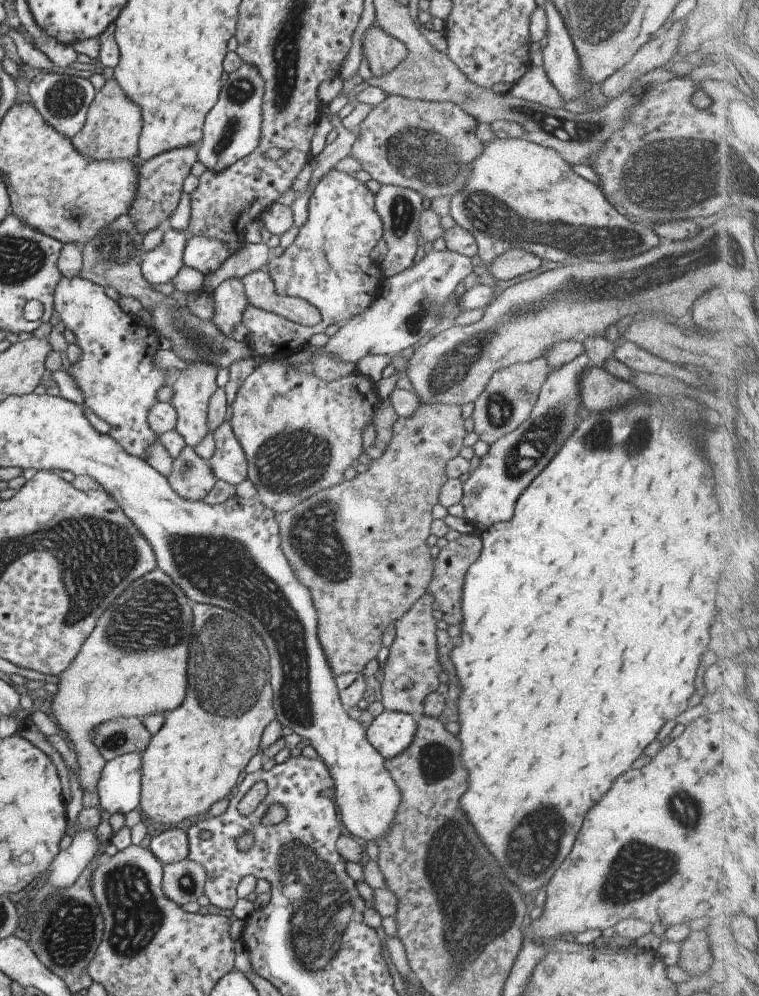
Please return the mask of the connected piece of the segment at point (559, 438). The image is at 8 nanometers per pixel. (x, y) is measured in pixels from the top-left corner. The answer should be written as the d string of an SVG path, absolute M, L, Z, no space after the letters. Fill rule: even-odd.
M581 353L571 362L551 369L539 386L539 394L529 416L515 430L489 444L485 454L479 458L478 466L462 479L460 504L465 518L475 522L479 528L492 528L513 516L517 497L535 478L535 474L543 470L551 454L555 454L559 442L563 442L563 438L579 424L579 376L590 366L587 355Z

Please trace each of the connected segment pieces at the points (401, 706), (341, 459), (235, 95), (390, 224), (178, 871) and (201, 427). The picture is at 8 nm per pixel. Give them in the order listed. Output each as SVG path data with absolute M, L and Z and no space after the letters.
M431 593L421 595L401 618L395 622L395 636L389 647L383 666L380 684L381 704L385 711L409 714L417 718L424 714L423 698L439 688L439 656L435 638L435 618L431 614Z
M275 358L254 368L237 390L230 425L245 454L247 480L255 487L256 499L274 513L285 512L311 494L339 484L343 472L363 454L361 432L367 424L374 422L373 414L381 401L373 389L374 383L358 372L333 382L323 382L313 373L283 368Z
M242 62L233 72L224 75L217 100L205 115L201 142L196 147L196 160L206 170L219 172L257 148L261 138L262 96L263 81L253 64Z
M381 185L377 193L374 194L375 212L377 212L383 226L381 239L387 246L385 256L380 262L382 275L385 278L401 274L403 270L407 270L415 264L413 258L415 258L417 252L417 230L422 211L421 198L422 196L418 192L395 185Z
M185 858L162 865L161 892L177 906L195 902L203 894L205 871Z
M185 362L185 368L177 371L168 386L172 390L169 403L173 405L177 415L174 429L185 440L185 445L191 448L199 444L203 436L209 432L207 426L208 400L215 392L215 376L218 371L217 366L211 366L205 362L191 362L191 364Z

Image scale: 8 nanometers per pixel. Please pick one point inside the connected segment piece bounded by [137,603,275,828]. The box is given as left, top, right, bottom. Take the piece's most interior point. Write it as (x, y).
(195, 759)

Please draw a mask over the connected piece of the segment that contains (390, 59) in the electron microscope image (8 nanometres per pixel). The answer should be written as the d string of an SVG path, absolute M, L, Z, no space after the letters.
M377 23L365 29L360 41L360 52L367 60L372 77L391 72L407 56L405 45L385 34Z

